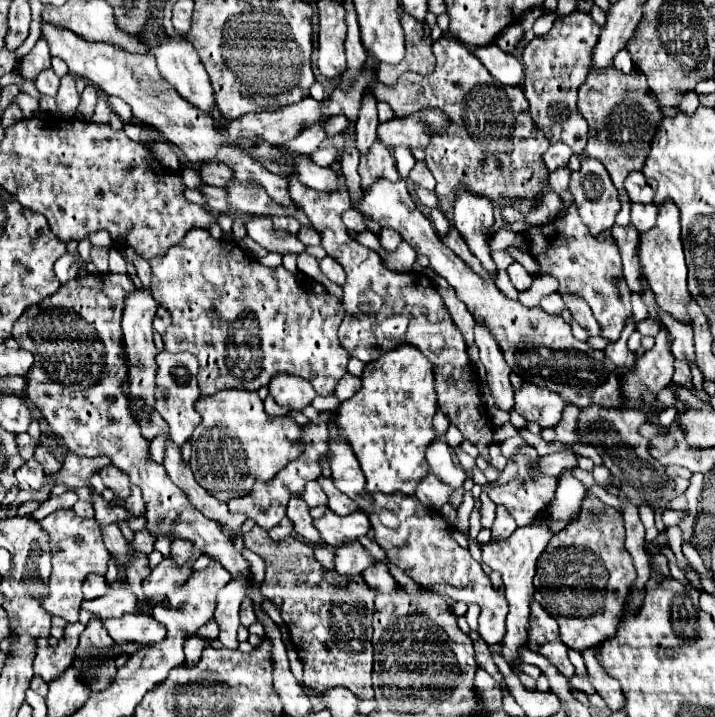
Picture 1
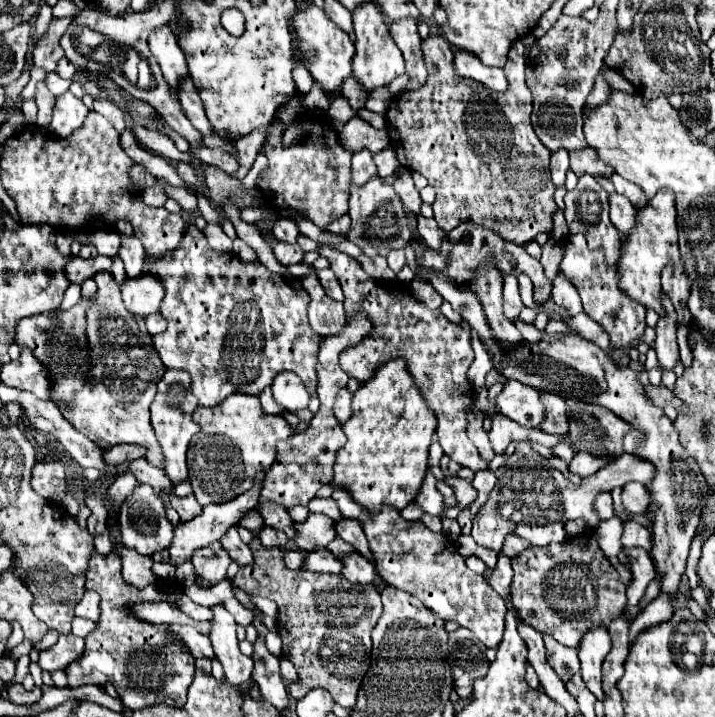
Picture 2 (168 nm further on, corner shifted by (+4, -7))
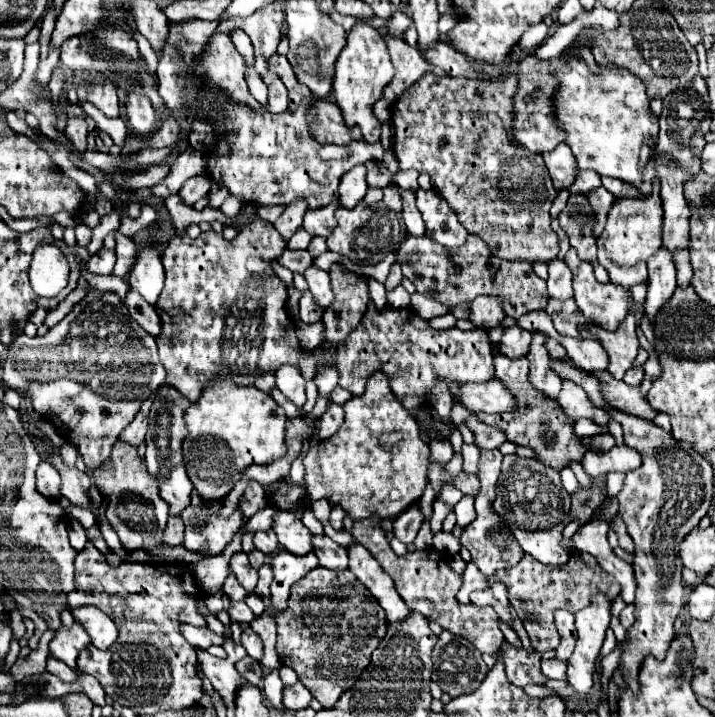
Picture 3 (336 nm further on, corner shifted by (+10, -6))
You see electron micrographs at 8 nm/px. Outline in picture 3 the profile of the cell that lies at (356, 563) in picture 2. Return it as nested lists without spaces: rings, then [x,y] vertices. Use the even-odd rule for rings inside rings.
[[[314,536],[312,546],[314,546],[314,554],[320,560],[320,566],[330,568],[330,570],[346,570],[348,568],[346,548],[332,542],[328,536]]]

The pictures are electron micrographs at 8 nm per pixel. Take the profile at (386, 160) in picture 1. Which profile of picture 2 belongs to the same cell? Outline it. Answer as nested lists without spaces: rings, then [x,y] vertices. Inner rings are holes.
[[[372,177],[368,183],[364,185],[354,185],[350,189],[350,209],[348,215],[352,217],[352,229],[348,233],[348,239],[354,241],[358,237],[396,237],[404,233],[404,239],[408,239],[410,229],[408,229],[408,219],[406,219],[406,211],[404,205],[400,201],[400,197],[396,195],[394,187],[384,183],[382,177]]]

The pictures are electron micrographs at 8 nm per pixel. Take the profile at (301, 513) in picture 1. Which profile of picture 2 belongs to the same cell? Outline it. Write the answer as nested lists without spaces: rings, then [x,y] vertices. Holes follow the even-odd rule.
[[[268,503],[268,507],[264,507],[264,513],[262,515],[264,515],[264,523],[266,525],[284,531],[288,535],[288,539],[294,541],[296,529],[294,529],[294,521],[288,515],[288,509],[286,507],[280,507],[278,503]]]

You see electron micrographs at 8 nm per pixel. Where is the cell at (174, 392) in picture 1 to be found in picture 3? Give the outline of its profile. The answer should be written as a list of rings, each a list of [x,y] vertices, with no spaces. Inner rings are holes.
[[[164,384],[152,404],[150,410],[150,426],[148,426],[148,434],[146,434],[146,466],[150,470],[150,474],[154,474],[154,478],[158,480],[160,486],[160,498],[166,500],[170,504],[170,516],[180,516],[182,510],[190,504],[190,494],[194,490],[186,468],[184,468],[184,460],[182,460],[182,440],[186,436],[186,426],[184,426],[184,410],[190,406],[188,398],[182,398],[182,394],[178,394],[178,390],[174,390],[174,386]]]

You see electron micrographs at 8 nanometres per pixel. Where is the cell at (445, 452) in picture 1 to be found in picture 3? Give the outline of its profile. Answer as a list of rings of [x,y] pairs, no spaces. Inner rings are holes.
[[[412,506],[410,510],[406,510],[406,514],[394,518],[394,536],[408,546],[414,542],[420,524],[422,524],[422,512],[418,510],[418,506]]]

